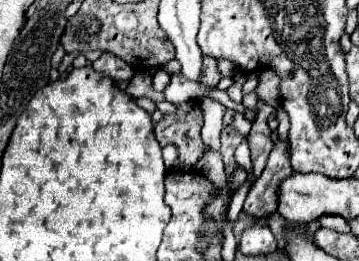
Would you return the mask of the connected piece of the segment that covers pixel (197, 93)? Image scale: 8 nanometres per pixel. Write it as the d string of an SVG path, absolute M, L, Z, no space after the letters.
M174 74L170 78L170 84L166 86L164 96L166 96L168 102L174 102L174 104L182 104L186 100L200 100L204 96L210 96L210 98L215 98L226 108L242 114L246 111L246 107L231 100L226 91L220 90L216 86L202 86L202 84L184 80L182 74Z

